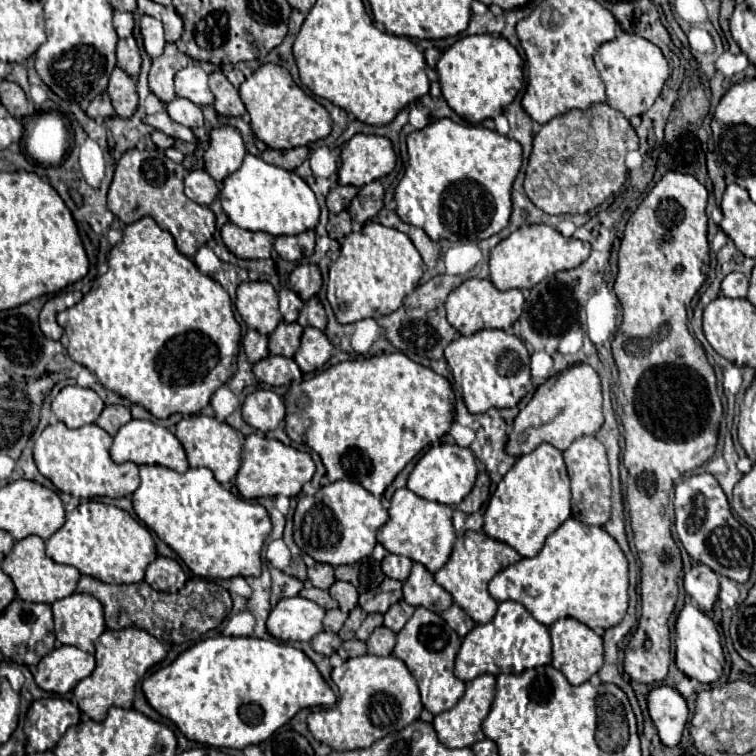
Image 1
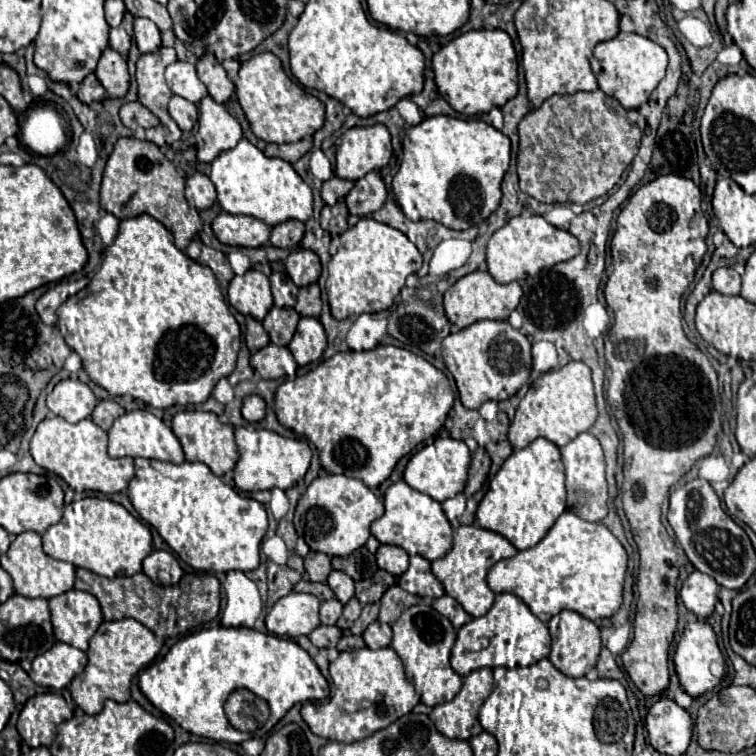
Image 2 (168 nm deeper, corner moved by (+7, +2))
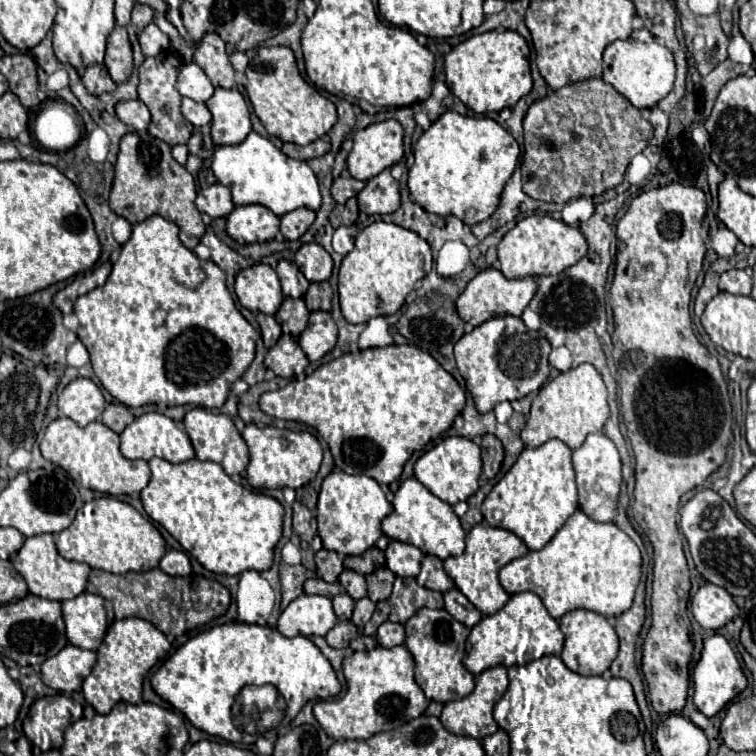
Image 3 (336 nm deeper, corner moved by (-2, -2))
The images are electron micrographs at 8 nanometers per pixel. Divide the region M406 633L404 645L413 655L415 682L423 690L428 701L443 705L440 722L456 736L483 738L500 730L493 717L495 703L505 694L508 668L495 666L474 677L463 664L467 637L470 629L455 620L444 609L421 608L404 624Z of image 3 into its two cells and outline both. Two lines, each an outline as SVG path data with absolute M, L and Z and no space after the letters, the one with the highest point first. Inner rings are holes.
M421 608L404 624L404 645L413 655L415 682L423 690L428 701L447 702L461 700L474 690L475 679L463 664L467 637L470 629L455 620L444 609Z
M495 666L495 668L489 668L489 670L481 672L474 679L474 690L469 695L461 698L461 700L447 702L447 704L443 705L440 722L443 723L443 727L456 736L470 736L470 738L483 741L483 738L486 738L486 736L495 734L497 730L500 730L497 722L494 720L493 709L495 703L501 699L507 690L509 684L508 668Z

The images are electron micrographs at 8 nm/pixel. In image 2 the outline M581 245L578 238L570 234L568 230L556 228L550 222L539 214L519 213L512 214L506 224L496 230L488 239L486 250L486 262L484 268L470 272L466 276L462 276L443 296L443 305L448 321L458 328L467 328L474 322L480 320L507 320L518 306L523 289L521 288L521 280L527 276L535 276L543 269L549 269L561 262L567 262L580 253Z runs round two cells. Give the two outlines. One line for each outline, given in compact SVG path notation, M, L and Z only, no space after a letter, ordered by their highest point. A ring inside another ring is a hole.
M512 214L506 224L496 230L488 239L485 270L499 284L523 280L527 276L535 276L543 269L549 269L561 262L567 262L580 253L578 238L568 230L556 228L539 214Z
M484 268L462 276L443 296L443 305L448 321L458 328L467 328L480 320L507 320L518 306L523 289L519 281L499 284Z

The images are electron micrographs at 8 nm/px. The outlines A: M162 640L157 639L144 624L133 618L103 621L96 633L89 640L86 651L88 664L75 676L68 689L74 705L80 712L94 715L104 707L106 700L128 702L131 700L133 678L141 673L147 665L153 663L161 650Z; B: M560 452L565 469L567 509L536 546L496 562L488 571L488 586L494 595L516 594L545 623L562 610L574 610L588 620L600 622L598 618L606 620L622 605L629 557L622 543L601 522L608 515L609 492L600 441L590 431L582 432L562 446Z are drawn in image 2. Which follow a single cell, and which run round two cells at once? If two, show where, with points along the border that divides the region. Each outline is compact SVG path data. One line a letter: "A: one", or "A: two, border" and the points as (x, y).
A: one
B: two, border (567, 509), (583, 519), (600, 522)

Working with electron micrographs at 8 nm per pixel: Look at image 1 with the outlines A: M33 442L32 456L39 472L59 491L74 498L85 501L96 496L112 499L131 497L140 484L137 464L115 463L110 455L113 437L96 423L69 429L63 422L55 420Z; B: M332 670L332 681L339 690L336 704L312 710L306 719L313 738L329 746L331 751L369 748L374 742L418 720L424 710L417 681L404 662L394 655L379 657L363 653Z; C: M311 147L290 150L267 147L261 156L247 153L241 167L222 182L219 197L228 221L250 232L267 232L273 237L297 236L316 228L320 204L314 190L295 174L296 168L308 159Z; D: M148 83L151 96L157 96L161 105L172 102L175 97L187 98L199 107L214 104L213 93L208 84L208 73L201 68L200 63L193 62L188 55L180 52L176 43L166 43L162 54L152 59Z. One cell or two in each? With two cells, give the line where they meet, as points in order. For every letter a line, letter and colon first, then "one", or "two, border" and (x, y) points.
A: one
B: one
C: two, border (259, 157), (273, 165), (294, 171)
D: two, border (192, 62), (182, 67), (174, 75), (173, 88), (176, 96)

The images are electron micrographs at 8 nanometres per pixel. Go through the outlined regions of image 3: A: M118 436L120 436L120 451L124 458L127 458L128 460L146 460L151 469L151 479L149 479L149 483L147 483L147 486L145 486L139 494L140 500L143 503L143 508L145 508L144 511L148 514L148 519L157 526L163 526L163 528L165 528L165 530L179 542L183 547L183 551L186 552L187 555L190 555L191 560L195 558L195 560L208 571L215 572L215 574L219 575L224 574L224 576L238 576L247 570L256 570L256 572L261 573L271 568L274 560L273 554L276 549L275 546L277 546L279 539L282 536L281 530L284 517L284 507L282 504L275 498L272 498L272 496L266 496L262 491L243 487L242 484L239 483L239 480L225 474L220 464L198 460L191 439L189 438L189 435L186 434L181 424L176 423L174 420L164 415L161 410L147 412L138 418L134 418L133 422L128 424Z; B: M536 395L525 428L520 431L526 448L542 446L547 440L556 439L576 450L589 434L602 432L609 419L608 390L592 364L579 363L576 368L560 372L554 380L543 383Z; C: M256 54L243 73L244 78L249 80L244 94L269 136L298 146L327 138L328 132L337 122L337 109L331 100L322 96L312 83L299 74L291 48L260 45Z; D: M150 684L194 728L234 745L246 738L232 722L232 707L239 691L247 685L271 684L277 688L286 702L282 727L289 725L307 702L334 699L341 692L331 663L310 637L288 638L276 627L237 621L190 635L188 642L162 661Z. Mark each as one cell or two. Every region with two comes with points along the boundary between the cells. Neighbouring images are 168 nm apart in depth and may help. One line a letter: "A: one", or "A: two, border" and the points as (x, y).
A: two, border (195, 457), (178, 463), (173, 463), (160, 457), (151, 457), (147, 460)
B: one
C: one
D: one

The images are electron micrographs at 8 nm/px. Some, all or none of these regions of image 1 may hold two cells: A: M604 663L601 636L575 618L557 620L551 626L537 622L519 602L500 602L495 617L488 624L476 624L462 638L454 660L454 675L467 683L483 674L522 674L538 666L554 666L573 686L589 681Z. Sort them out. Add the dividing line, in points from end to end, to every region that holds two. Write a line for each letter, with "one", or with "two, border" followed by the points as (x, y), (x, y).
A: two, border (548, 626), (551, 642), (550, 664)

